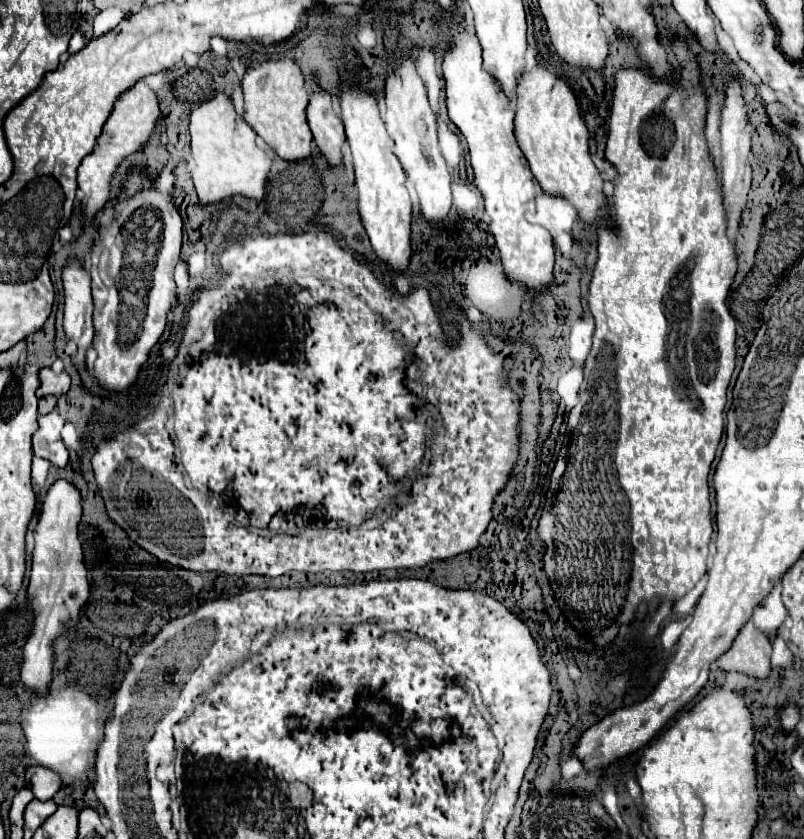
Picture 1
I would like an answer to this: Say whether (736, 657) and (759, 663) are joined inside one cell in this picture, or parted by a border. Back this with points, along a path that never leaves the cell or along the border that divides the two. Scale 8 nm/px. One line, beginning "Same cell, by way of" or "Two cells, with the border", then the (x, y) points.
Same cell, by way of (745, 666)

